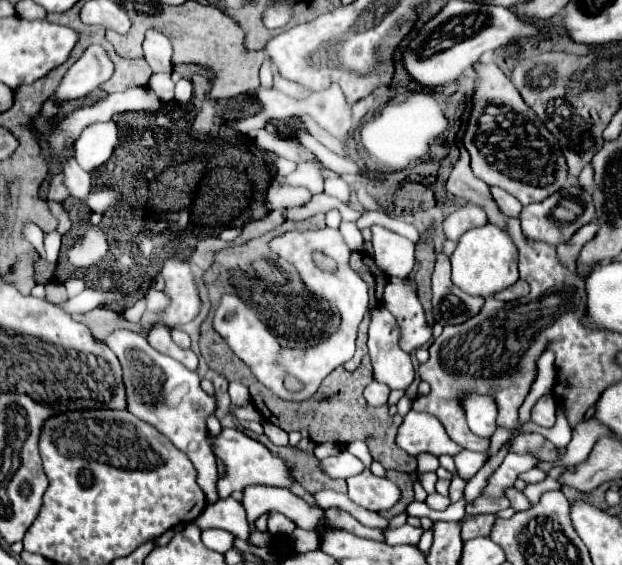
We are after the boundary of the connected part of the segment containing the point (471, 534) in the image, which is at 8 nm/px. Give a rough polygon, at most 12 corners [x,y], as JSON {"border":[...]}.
{"border":[[473,516],[463,522],[461,538],[489,536],[495,516]]}

